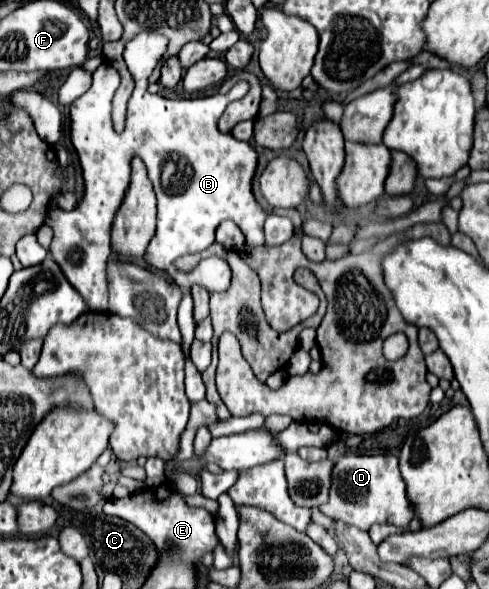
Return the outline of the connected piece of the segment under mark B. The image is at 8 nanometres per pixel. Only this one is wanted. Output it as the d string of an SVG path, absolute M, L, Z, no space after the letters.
M103 62L92 74L90 90L72 102L70 106L72 132L70 134L72 134L72 144L78 152L78 158L84 170L86 192L84 192L84 200L72 212L54 208L52 212L48 212L48 218L46 218L46 224L54 230L54 240L50 244L52 258L60 264L68 282L80 292L86 306L98 312L104 312L108 308L106 260L112 252L110 250L110 226L112 226L114 212L118 210L120 200L124 198L124 190L130 182L130 160L134 156L140 156L146 168L150 168L150 180L154 184L154 192L158 201L156 231L144 255L145 261L158 270L166 270L180 288L186 288L186 274L174 266L174 260L208 248L222 220L230 218L240 226L240 230L246 236L246 246L264 244L262 226L266 220L266 212L256 204L252 196L252 176L256 170L258 154L254 146L250 146L248 142L236 140L232 134L222 134L216 126L228 102L238 100L248 92L248 82L240 80L236 86L232 86L230 94L214 94L214 96L194 98L194 100L186 100L186 98L170 100L158 94L150 94L146 86L146 78L138 78L134 81L136 88L128 100L128 112L126 112L126 122L124 122L122 132L116 132L114 122L112 122L112 98L120 84L120 75L112 65Z

